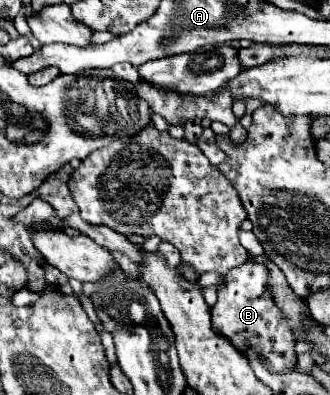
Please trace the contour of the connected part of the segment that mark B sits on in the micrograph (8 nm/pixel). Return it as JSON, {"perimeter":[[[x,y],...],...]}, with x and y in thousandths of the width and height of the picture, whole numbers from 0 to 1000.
{"perimeter":[[[758,661],[727,676],[709,676],[709,686],[691,686],[679,716],[661,722],[661,762],[642,777],[642,818],[648,838],[685,848],[721,889],[770,884],[806,909],[806,924],[824,939],[861,939],[885,934],[897,919],[897,863],[879,838],[897,818],[873,808],[836,772],[824,732],[812,722],[812,701],[818,686],[794,666]]]}

